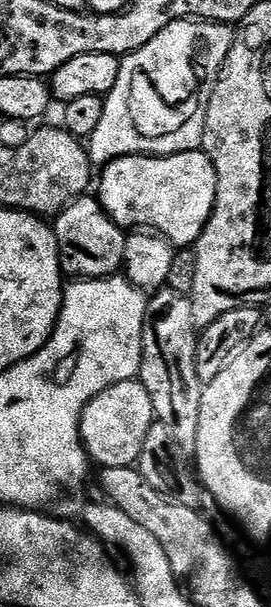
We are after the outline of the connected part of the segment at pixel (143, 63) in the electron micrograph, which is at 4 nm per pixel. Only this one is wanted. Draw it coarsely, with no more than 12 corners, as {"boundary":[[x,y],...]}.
{"boundary":[[172,21],[125,56],[91,164],[199,150],[235,28]]}

